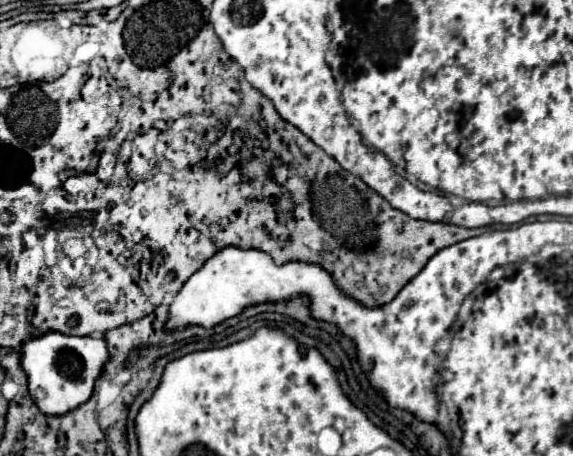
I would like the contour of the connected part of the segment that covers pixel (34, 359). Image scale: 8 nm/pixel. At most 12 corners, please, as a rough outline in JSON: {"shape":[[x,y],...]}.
{"shape":[[104,337],[26,341],[22,369],[44,415],[86,403]]}

